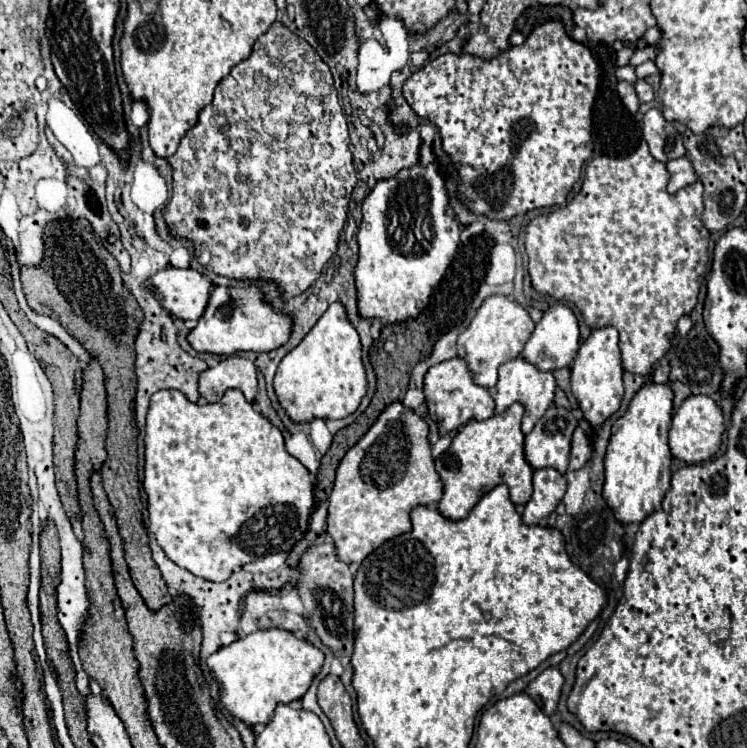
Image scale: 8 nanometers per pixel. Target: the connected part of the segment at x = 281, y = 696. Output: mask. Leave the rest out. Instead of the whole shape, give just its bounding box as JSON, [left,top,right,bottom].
[206,628,324,726]

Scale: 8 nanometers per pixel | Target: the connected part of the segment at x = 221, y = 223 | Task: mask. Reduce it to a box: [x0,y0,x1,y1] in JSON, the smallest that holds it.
[164,22,358,298]

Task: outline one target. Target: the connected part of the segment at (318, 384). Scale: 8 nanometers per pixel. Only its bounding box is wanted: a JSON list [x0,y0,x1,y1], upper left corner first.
[274,304,368,422]

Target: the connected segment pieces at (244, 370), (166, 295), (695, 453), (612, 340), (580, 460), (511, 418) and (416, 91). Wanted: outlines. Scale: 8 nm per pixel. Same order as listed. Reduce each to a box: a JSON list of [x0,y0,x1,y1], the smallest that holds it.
[[198,356,258,402],[148,266,212,320],[668,396,724,464],[572,326,622,426],[568,428,592,472],[436,402,534,520],[404,22,600,220]]

